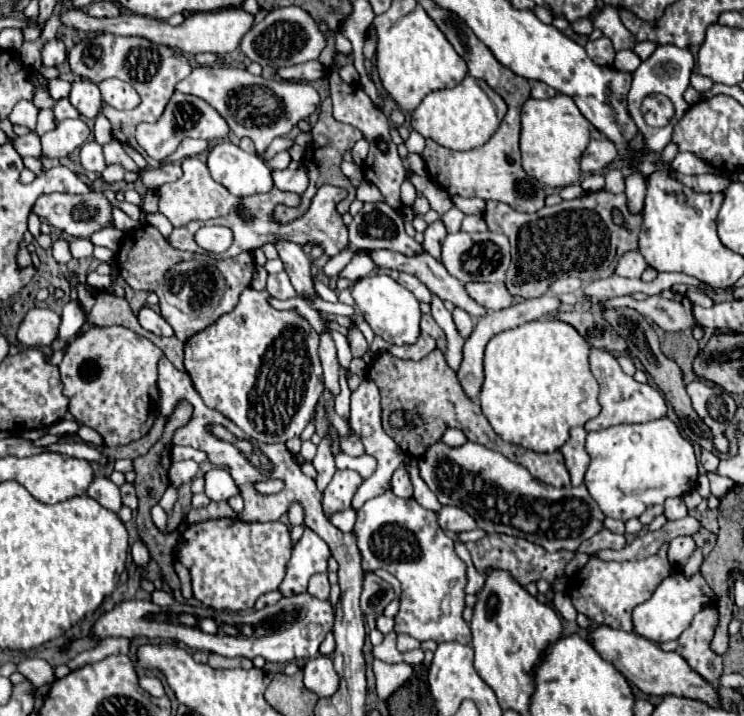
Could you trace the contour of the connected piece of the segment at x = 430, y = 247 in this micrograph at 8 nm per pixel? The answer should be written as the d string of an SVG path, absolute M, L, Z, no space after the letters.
M435 221L427 227L425 231L425 241L423 241L423 247L425 251L429 251L429 255L433 255L437 261L441 259L441 243L445 239L445 227L441 221Z

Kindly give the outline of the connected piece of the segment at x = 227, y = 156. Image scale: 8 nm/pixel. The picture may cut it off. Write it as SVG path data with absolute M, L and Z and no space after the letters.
M219 143L209 151L211 177L237 197L267 193L273 189L271 169L255 155L233 143Z

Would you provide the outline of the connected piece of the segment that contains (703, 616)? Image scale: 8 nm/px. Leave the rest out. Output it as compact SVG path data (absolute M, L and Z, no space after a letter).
M711 605L705 607L701 613L697 613L691 625L677 639L679 641L677 653L689 663L693 671L697 671L711 685L717 683L723 671L721 657L713 653L709 647L715 625L717 625L717 609Z

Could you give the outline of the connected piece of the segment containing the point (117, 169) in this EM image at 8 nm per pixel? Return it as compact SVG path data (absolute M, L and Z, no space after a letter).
M117 163L117 165L109 165L103 173L101 173L101 177L107 181L107 183L115 183L115 181L119 181L119 177L125 173L125 169Z

